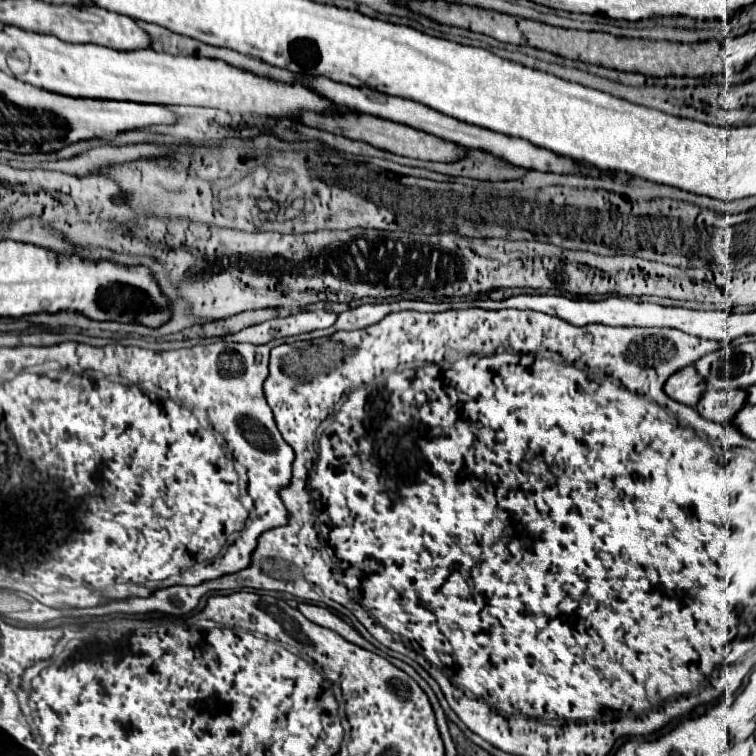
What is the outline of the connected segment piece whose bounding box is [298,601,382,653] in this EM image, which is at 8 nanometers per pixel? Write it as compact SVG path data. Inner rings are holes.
M300 601L300 603L298 603L298 609L302 611L302 615L304 615L306 619L318 623L320 627L326 627L326 629L336 631L336 633L342 635L346 641L356 643L356 645L362 647L362 649L370 649L370 651L374 651L374 653L382 653L382 651L376 649L372 643L368 643L354 627L350 627L346 621L342 621L338 615L334 615L328 607L322 607L322 605L316 605L316 603Z

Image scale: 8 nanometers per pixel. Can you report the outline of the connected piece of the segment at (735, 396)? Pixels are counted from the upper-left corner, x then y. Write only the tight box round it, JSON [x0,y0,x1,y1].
[696,387,746,425]

